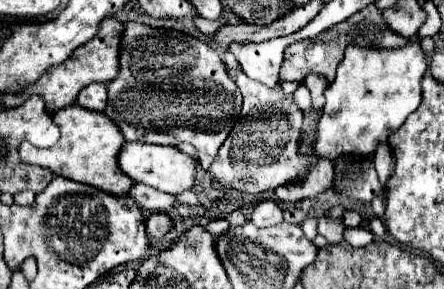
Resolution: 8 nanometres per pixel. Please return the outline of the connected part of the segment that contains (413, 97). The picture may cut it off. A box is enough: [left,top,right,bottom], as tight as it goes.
[314,42,428,160]

